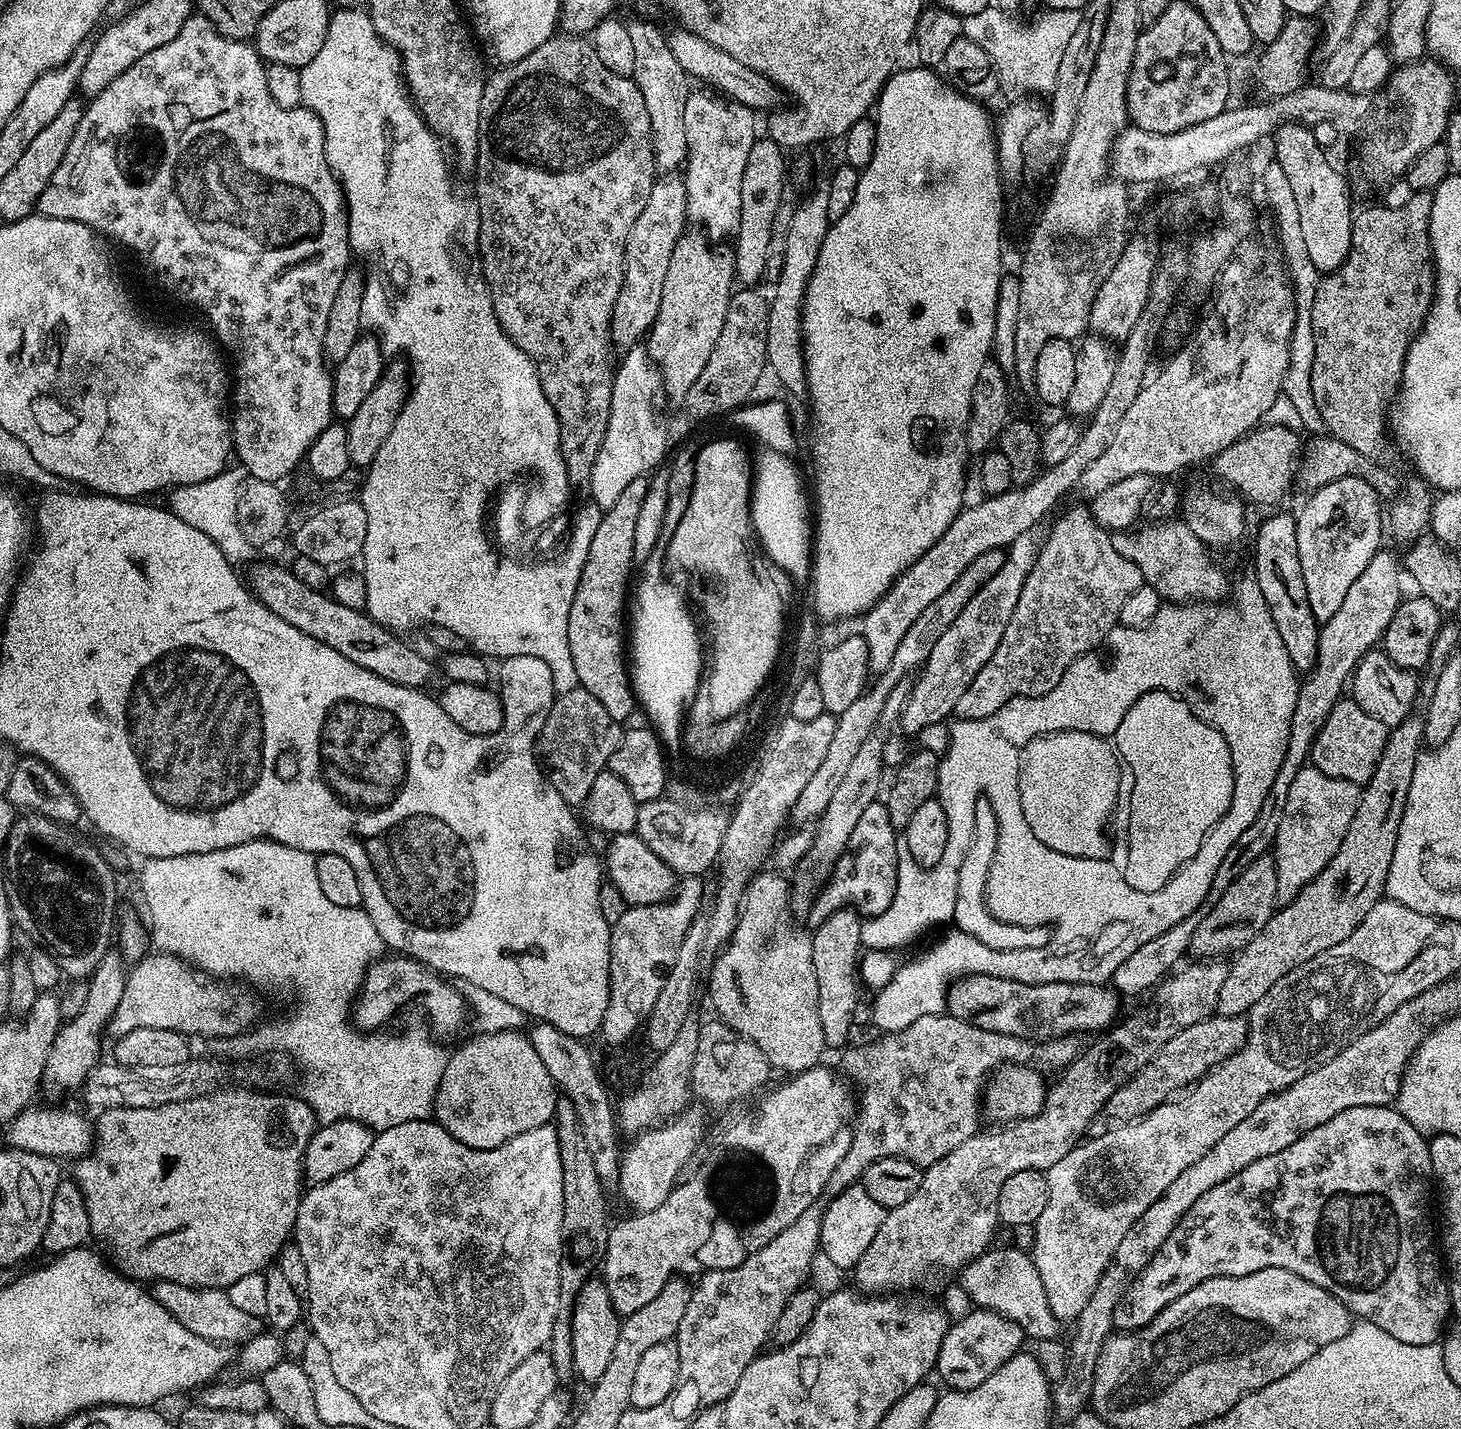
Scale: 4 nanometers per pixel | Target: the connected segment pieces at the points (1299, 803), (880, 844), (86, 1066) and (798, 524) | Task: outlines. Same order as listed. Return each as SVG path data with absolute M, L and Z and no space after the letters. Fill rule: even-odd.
M1311 766L1301 767L1288 784L1288 794L1283 797L1285 810L1282 814L1281 825L1274 845L1274 859L1276 861L1276 887L1277 905L1283 906L1299 894L1317 874L1325 868L1334 858L1334 854L1342 846L1342 838L1346 838L1346 830L1350 830L1350 822L1356 813L1356 807L1360 801L1361 789L1349 780L1342 778L1330 778L1330 774L1322 774L1322 770Z
M877 802L868 809L872 812L872 836L864 836L854 841L854 851L851 853L852 869L849 870L848 877L845 880L831 881L831 907L838 909L851 906L864 918L883 916L891 909L888 907L896 900L896 883L900 880L900 852L902 856L902 848L898 843L898 828L892 822L887 803Z
M109 950L91 976L87 977L90 995L86 997L86 1006L82 1009L82 1014L78 1014L78 1018L61 1023L60 1032L48 1051L42 1081L43 1091L58 1096L62 1092L72 1092L75 1088L76 1091L83 1089L90 1073L101 1063L100 1039L106 1036L108 1023L112 1021L118 1004L122 1002L122 990L126 990L128 974L129 969L121 953Z
M765 449L754 464L752 524L769 561L790 577L804 581L811 573L812 526L810 510L802 492L802 482L791 457Z

